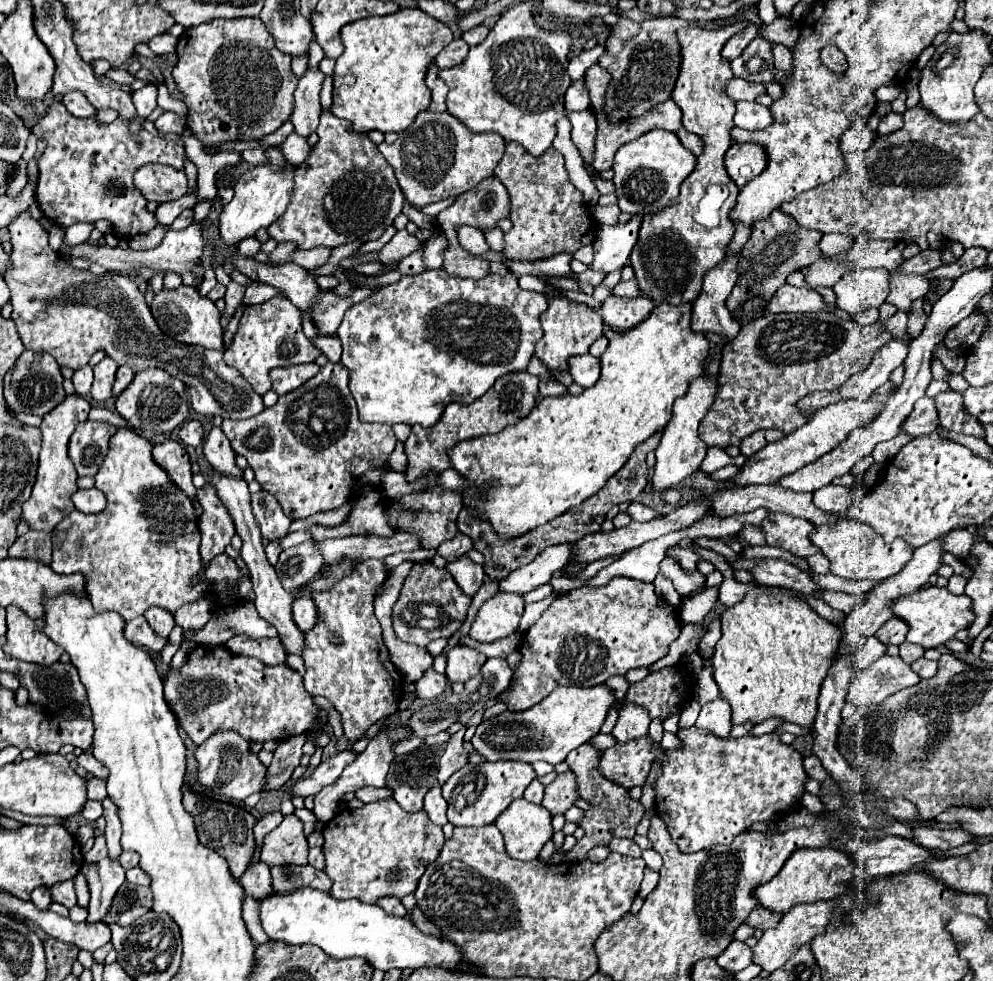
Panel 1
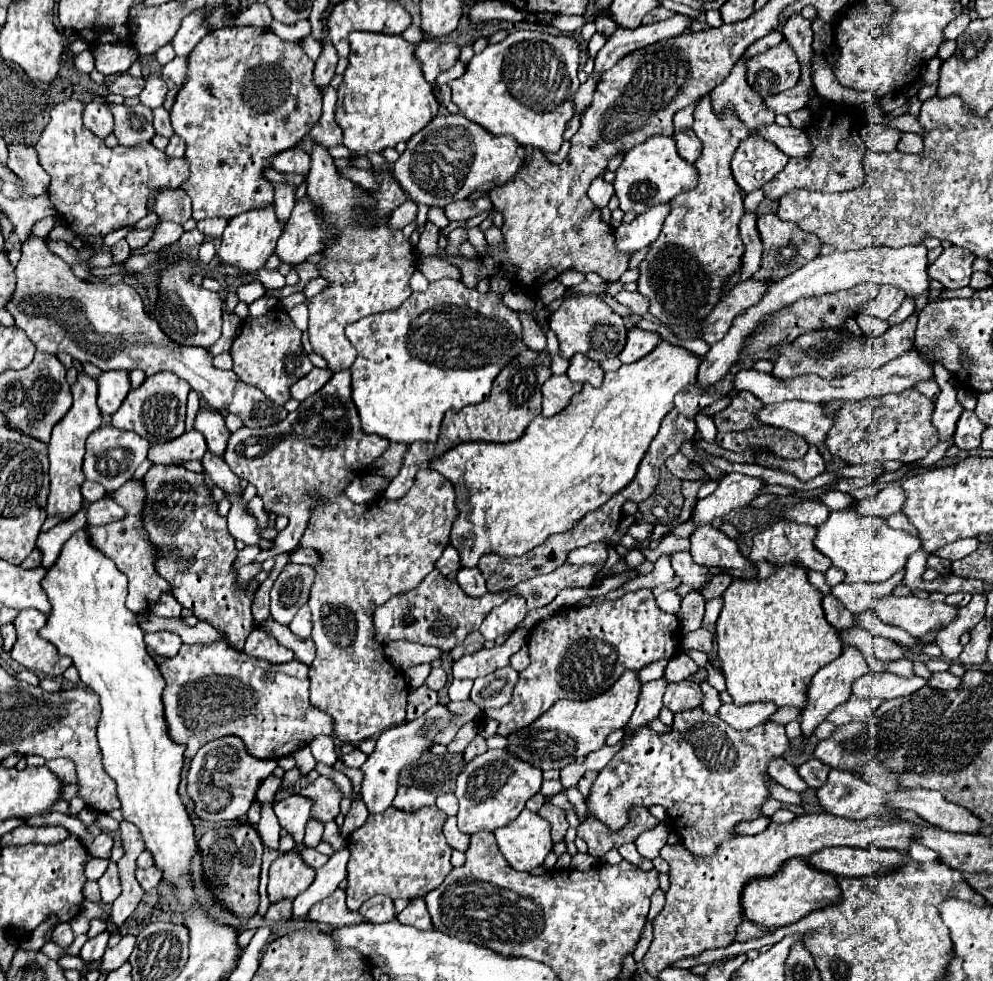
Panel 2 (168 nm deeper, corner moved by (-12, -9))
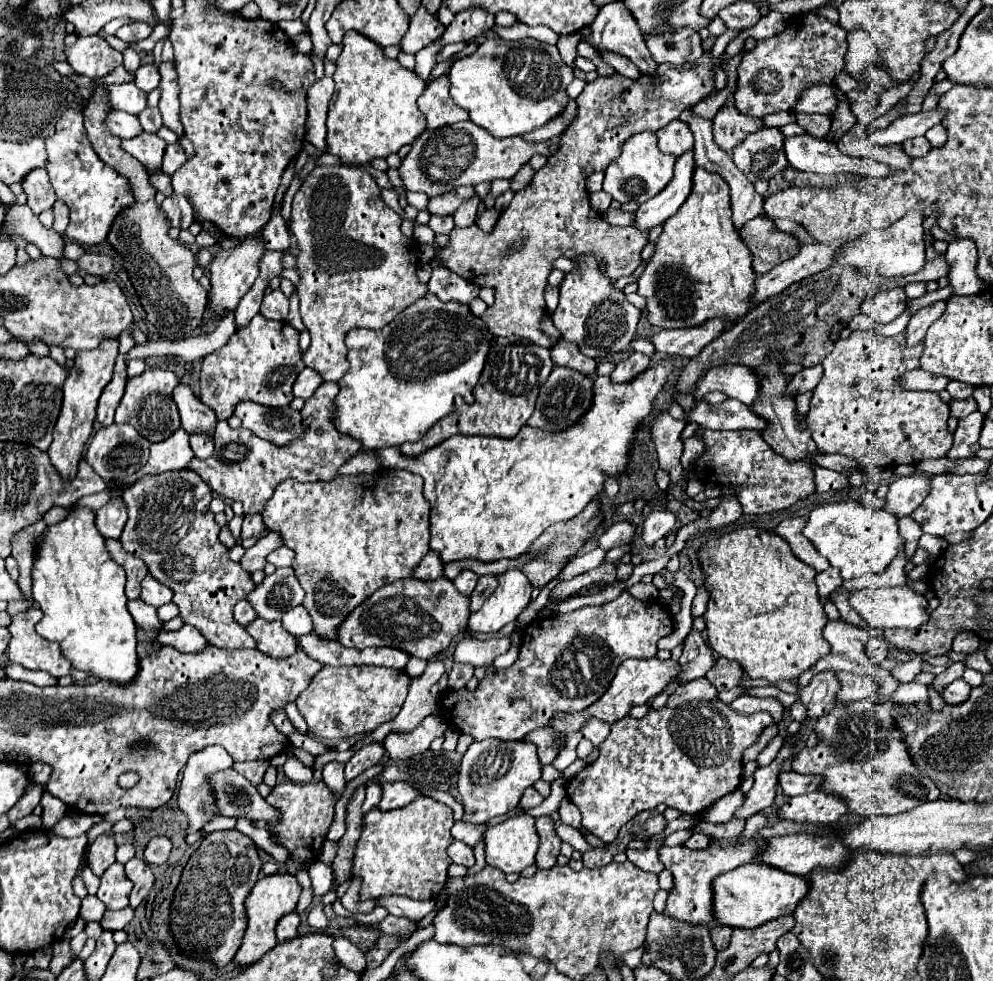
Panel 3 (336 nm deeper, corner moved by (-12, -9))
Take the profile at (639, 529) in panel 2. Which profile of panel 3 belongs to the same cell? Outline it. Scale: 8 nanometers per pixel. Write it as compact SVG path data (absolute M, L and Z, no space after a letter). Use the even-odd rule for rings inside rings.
M653 511L647 521L643 523L643 541L647 545L653 545L657 539L665 537L669 531L675 529L675 515L671 511Z

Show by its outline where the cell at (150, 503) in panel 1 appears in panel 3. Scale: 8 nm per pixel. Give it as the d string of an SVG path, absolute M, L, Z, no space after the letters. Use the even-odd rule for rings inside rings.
M107 541L107 549L111 553L111 557L125 569L127 573L127 587L125 587L125 595L127 599L137 599L141 593L141 581L147 573L147 565L133 557L131 553L127 553L119 541Z

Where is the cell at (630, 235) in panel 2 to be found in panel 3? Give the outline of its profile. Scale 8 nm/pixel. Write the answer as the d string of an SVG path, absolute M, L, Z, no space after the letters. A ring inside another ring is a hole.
M693 151L679 155L675 161L673 179L661 193L657 193L657 197L645 201L637 209L637 219L633 225L637 225L639 229L651 229L659 223L665 223L669 217L673 217L691 193L693 171L695 171Z

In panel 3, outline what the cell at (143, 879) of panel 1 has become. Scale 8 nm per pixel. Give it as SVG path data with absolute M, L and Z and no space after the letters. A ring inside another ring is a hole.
M137 857L129 859L123 867L125 867L127 877L133 881L133 891L131 891L131 895L129 895L129 905L135 909L135 907L147 897L149 889L153 887L155 875L153 875L151 867L149 867L145 861L137 859Z

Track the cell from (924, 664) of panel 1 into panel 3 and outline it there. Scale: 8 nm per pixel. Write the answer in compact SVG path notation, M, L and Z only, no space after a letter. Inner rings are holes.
M957 679L945 687L945 693L941 693L941 697L945 699L947 705L961 705L963 701L969 699L969 693L971 693L971 687L963 679Z

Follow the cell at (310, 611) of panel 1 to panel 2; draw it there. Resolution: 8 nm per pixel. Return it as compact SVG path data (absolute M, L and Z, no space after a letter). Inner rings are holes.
M303 605L299 609L299 613L293 617L293 621L289 623L289 629L303 639L307 639L311 635L311 613L309 613L307 605Z

